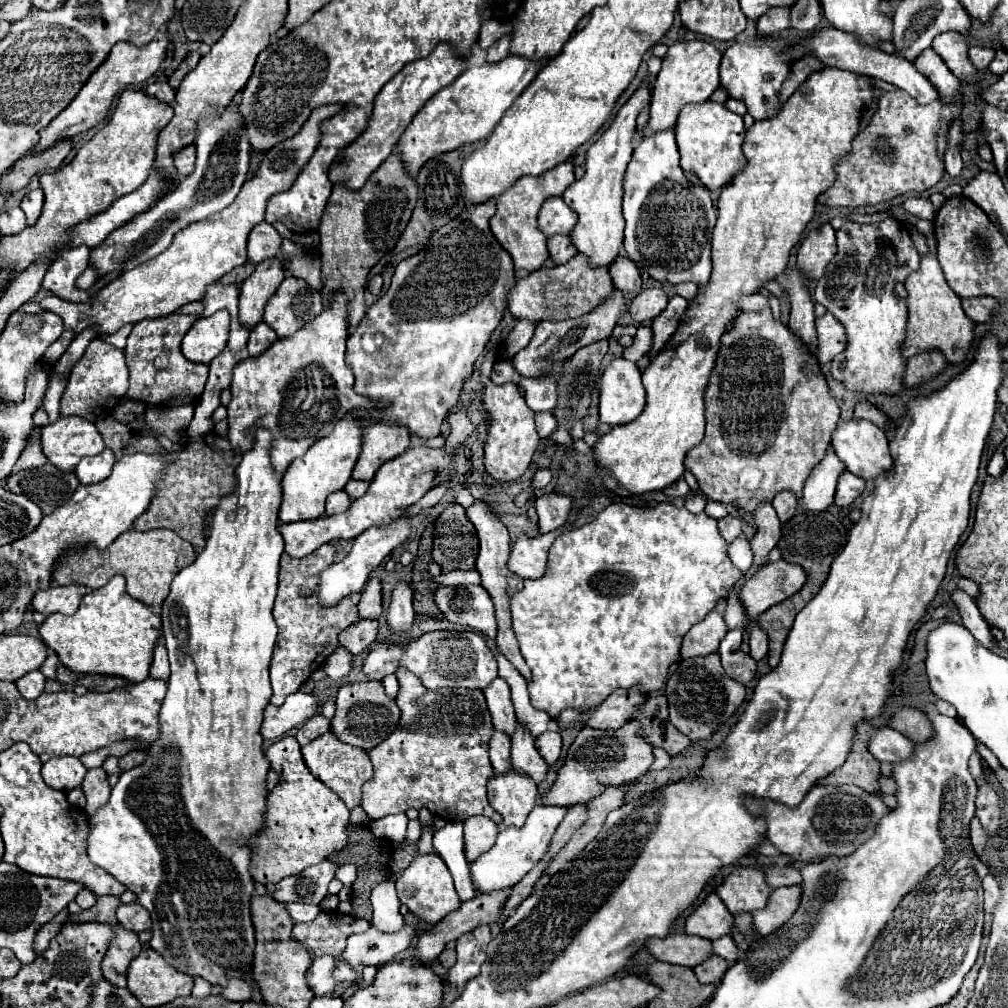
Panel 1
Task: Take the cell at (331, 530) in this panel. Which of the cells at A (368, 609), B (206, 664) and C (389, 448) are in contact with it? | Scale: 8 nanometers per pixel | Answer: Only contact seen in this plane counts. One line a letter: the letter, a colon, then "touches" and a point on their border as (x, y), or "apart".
A: apart
B: touches (281, 536)
C: touches (388, 461)

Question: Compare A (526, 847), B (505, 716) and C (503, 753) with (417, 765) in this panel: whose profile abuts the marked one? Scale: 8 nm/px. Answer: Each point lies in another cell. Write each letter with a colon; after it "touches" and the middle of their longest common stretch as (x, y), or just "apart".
A: touches (487, 850)
B: touches (488, 710)
C: touches (488, 753)

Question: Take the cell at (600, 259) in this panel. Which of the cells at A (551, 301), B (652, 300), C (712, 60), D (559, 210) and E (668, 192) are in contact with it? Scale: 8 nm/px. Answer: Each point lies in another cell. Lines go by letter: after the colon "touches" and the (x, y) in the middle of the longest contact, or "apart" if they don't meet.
A: touches (589, 264)
B: apart
C: touches (650, 95)
D: touches (573, 211)
E: touches (622, 199)

